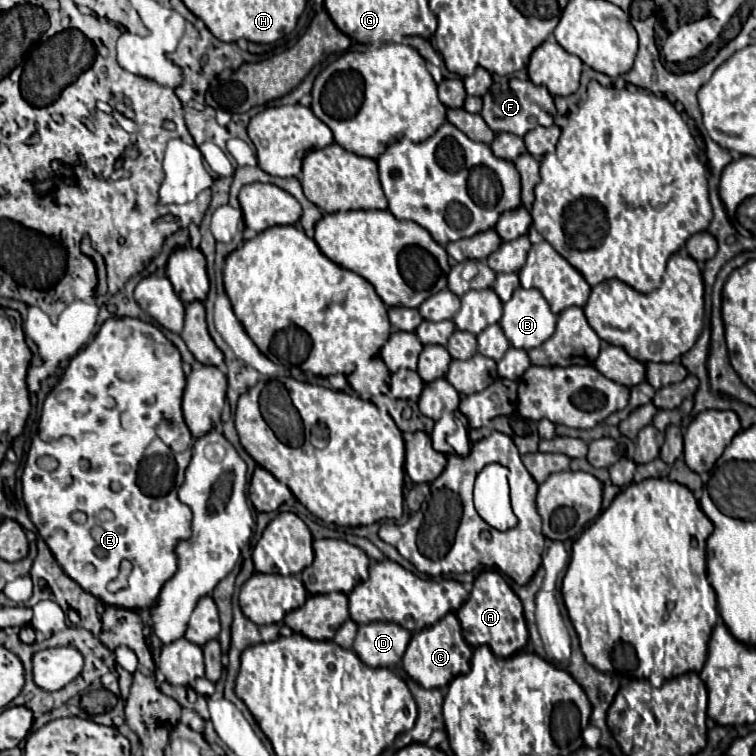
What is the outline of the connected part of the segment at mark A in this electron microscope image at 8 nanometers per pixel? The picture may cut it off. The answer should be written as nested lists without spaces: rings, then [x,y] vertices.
[[[484,571],[476,577],[468,601],[456,611],[456,615],[462,625],[462,635],[466,643],[470,643],[470,647],[488,645],[494,655],[512,657],[528,643],[528,629],[522,613],[522,603],[498,571]]]

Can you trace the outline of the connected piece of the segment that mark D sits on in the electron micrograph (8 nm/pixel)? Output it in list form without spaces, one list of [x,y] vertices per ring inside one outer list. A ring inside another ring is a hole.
[[[368,623],[358,625],[354,639],[354,653],[368,667],[394,667],[410,641],[410,633],[396,623]]]

